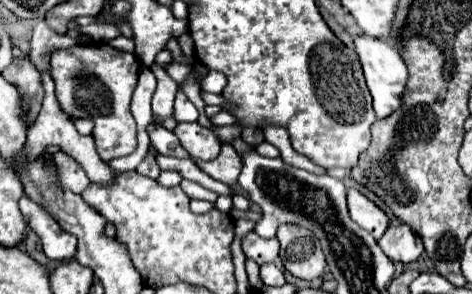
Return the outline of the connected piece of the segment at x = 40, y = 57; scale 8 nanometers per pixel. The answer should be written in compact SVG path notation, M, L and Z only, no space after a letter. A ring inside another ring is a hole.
M40 19L38 25L34 27L34 37L32 37L32 49L30 49L30 59L38 67L38 71L50 69L50 55L48 51L58 51L76 45L76 37L66 37L66 35L54 35L50 27L46 27L46 21Z

